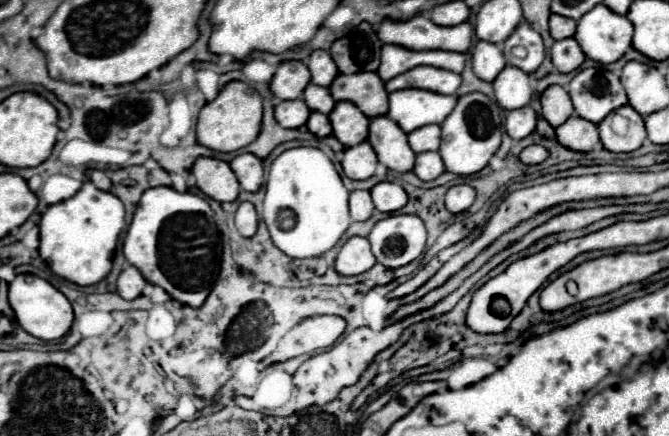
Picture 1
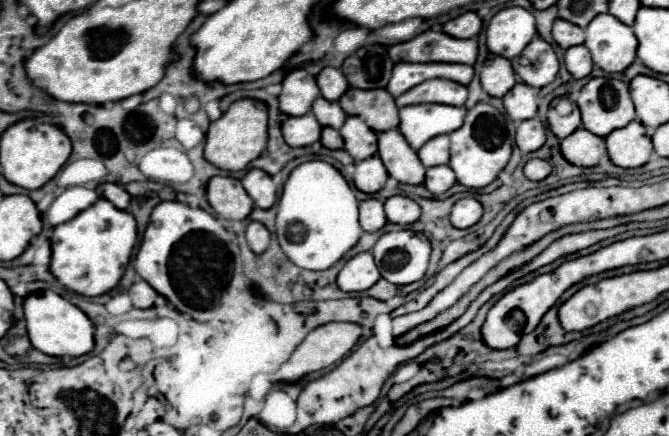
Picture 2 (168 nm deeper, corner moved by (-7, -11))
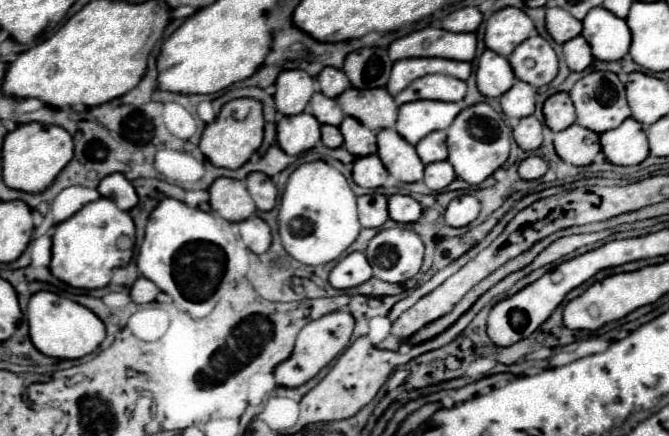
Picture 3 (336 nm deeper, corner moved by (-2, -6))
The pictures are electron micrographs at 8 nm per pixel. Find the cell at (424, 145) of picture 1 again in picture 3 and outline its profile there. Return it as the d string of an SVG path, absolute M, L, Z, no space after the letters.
M437 130L431 132L429 136L425 136L417 146L417 154L421 158L423 164L431 164L431 162L439 162L439 160L447 160L447 132L445 130Z

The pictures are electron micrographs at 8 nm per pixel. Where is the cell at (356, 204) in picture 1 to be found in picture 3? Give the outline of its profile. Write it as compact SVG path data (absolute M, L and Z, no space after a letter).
M365 194L357 198L359 222L363 228L379 228L389 220L387 214L387 196L383 194Z

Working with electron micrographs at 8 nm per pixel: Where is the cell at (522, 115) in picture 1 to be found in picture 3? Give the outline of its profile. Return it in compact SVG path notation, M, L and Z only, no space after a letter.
M535 116L521 118L513 128L513 138L521 150L535 150L543 142L543 124Z

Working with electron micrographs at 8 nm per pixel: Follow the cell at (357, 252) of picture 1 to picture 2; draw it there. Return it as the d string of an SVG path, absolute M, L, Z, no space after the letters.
M358 253L354 255L338 273L338 287L346 293L350 291L366 291L380 279L380 271L372 259L372 255Z

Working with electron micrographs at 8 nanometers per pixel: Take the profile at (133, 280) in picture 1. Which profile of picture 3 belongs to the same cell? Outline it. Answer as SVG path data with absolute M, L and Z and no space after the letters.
M139 278L135 284L133 284L133 288L131 288L131 300L133 302L137 302L137 304L149 304L149 302L153 302L155 298L157 298L157 294L159 294L161 290L151 282L151 280L147 280L147 278Z

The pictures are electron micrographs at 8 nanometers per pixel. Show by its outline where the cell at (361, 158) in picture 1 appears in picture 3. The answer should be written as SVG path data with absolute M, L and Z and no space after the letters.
M377 154L367 158L357 158L353 162L353 180L357 186L363 188L379 188L387 180L387 170Z

